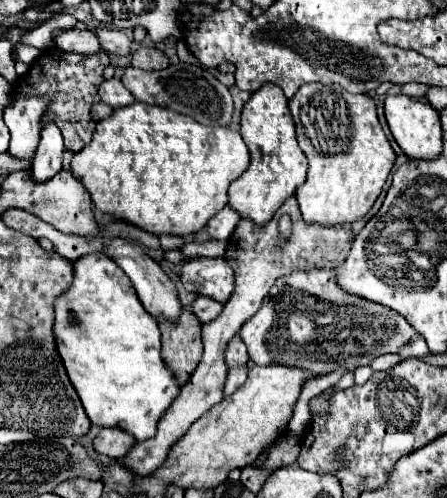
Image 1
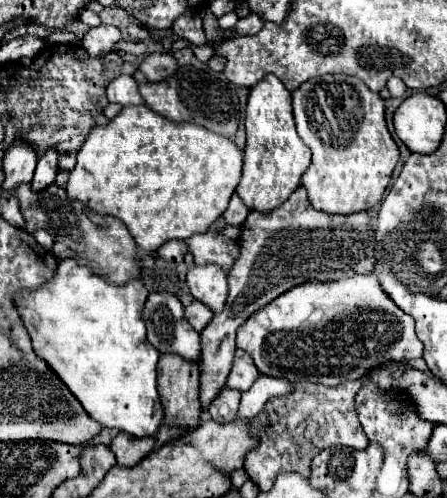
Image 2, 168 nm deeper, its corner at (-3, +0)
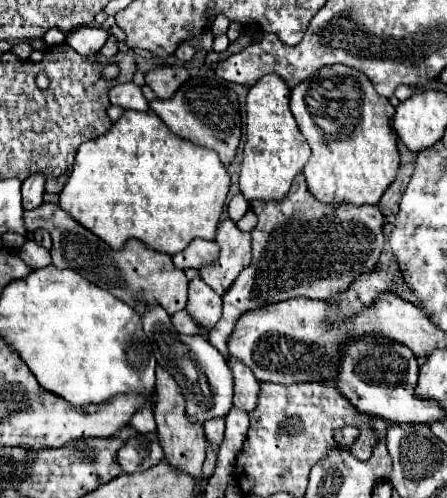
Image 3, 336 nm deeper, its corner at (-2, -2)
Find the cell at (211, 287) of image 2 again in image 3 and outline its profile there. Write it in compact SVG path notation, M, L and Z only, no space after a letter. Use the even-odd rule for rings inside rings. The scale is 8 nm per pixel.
M194 277L190 281L186 309L202 329L210 331L222 317L222 297L202 277Z

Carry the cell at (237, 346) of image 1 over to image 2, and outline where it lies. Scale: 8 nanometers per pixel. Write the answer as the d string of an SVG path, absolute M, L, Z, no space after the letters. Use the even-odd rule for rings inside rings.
M243 349L235 351L235 361L233 361L233 369L227 377L227 385L229 389L237 389L237 391L249 391L251 385L255 383L255 379L259 377L257 367L253 365L253 359L249 357L249 353L245 353Z

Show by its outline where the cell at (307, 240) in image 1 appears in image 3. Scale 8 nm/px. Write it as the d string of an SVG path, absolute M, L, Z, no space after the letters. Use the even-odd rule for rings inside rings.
M296 175L288 195L276 203L260 203L252 201L250 209L258 217L258 225L252 229L252 263L242 269L232 287L222 295L224 299L224 315L216 323L214 329L208 331L208 341L224 355L228 361L228 337L236 321L254 309L260 309L270 303L278 303L292 297L308 297L308 299L330 299L350 289L350 285L364 273L372 271L378 265L384 233L382 233L382 213L378 205L324 205L312 197L306 187L304 175Z

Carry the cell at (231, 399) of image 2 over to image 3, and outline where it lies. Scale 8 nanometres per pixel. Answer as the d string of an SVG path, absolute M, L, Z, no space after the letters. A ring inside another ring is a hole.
M216 417L216 419L208 419L208 421L204 421L206 439L208 439L212 445L220 445L222 439L224 439L224 427L226 427L224 417Z

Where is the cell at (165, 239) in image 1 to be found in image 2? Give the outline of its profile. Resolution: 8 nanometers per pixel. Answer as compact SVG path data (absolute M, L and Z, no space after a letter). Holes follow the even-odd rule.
M203 233L203 235L193 235L187 239L189 251L195 257L195 265L221 265L225 273L229 273L233 261L239 257L239 245L237 241L225 239L223 233Z

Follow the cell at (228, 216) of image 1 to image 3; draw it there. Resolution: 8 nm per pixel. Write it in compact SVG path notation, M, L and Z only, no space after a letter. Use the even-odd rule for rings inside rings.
M240 193L234 195L232 201L228 203L228 217L230 217L232 221L238 221L238 219L244 217L246 211L248 211L248 201L246 201Z

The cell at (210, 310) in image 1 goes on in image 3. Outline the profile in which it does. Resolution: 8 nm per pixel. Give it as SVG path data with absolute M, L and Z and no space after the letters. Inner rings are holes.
M184 309L176 315L172 315L172 323L176 327L176 331L184 333L184 335L196 335L196 333L202 333L202 327L190 317L190 313Z

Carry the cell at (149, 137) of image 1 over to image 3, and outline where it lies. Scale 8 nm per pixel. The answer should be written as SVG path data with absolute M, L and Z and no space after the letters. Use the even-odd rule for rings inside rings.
M128 109L112 123L112 129L106 135L86 141L78 149L74 171L60 193L60 207L78 219L78 223L92 229L94 235L112 249L122 247L126 239L134 237L154 251L174 255L196 237L214 239L228 187L230 175L216 151L176 137L154 111L140 113Z

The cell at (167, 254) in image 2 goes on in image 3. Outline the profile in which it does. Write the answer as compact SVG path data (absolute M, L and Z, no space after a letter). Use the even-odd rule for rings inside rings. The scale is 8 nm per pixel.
M194 239L188 243L188 247L176 255L172 255L172 261L178 269L186 269L186 267L202 267L204 263L210 263L212 259L216 259L218 255L218 247L214 241L204 241L204 239Z

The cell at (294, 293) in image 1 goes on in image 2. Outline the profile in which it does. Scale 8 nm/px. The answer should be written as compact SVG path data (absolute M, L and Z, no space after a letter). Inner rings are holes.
M355 275L355 277L345 277L333 283L303 283L297 285L293 289L289 289L287 293L283 293L281 297L277 297L275 301L271 301L269 305L265 305L265 309L259 309L257 313L253 313L253 317L249 317L249 321L245 321L245 325L241 325L241 329L237 329L237 347L245 349L251 359L255 361L259 373L269 375L269 377L279 377L279 379L287 379L291 383L297 381L313 381L313 383L321 383L321 385L339 385L347 379L363 379L371 367L375 367L377 363L385 363L385 361L413 361L417 357L423 355L423 345L415 335L415 327L413 327L413 317L409 317L407 313L403 313L393 299L381 289L381 283L377 281L377 275Z

